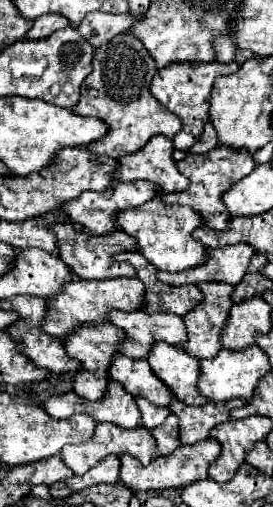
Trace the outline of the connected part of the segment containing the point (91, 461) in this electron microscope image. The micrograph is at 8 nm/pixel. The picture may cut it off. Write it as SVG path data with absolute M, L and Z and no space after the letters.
M99 423L95 427L95 433L89 441L81 443L81 445L65 445L65 449L61 449L61 459L65 461L65 465L75 473L75 475L83 475L85 471L89 471L93 465L97 465L103 457L107 455L123 455L129 453L135 459L141 461L141 465L149 465L149 461L155 457L155 439L149 435L149 431L145 427L135 427L135 429L121 429L117 425L109 425L109 423Z

